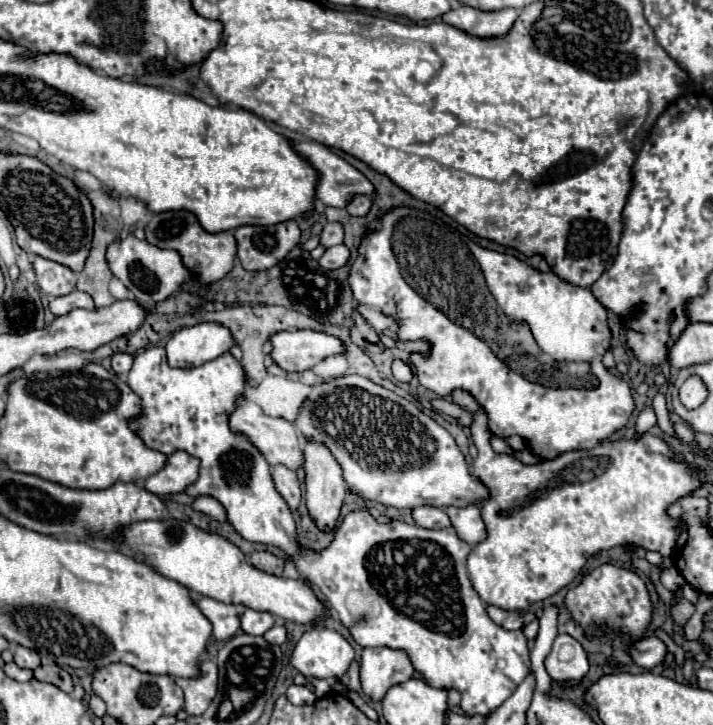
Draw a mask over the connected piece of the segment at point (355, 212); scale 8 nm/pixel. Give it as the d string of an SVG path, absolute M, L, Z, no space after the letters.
M354 194L352 200L346 204L346 210L352 216L364 216L370 210L370 202L372 200L366 194Z

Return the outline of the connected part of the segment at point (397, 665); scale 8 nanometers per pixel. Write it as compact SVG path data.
M388 646L364 648L360 660L360 682L362 690L372 700L382 700L382 694L398 682L410 680L414 666L404 650L394 650Z

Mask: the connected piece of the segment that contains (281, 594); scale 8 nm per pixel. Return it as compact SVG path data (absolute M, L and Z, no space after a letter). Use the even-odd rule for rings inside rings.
M172 518L166 522L138 522L138 526L130 530L130 542L126 542L126 546L146 554L152 560L154 570L162 576L220 602L244 604L252 610L264 610L276 618L292 620L296 624L316 622L322 616L322 602L306 582L278 578L250 566L246 556L232 542L206 534L188 522Z

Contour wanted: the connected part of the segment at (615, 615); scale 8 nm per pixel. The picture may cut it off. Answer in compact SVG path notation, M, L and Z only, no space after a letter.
M610 564L592 570L588 576L582 578L582 582L576 588L568 590L564 598L564 606L570 610L574 622L580 626L606 624L608 628L626 632L634 638L642 636L652 620L652 602L648 598L648 590L644 582L634 572Z

